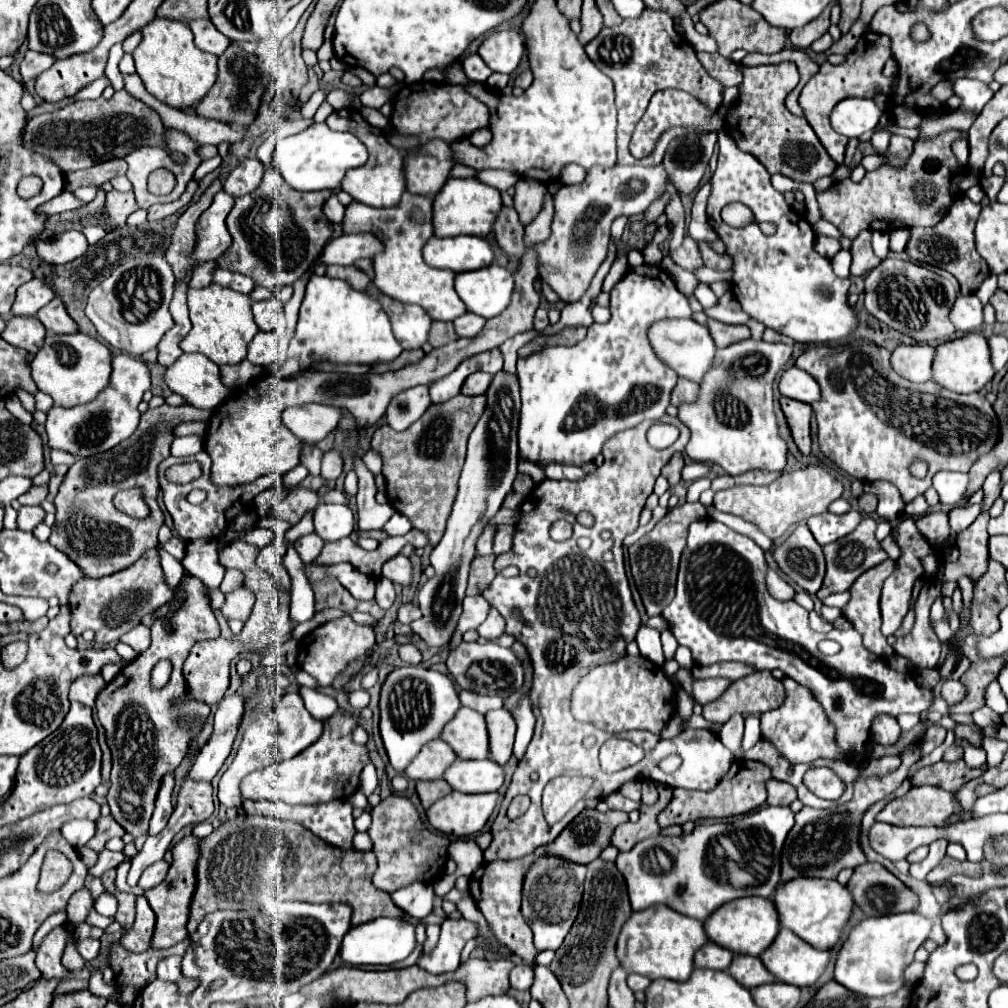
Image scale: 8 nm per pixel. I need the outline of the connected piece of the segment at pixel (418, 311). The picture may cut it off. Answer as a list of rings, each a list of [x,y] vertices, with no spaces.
[[[378,294],[378,298],[380,302],[384,302],[384,310],[388,310],[388,316],[392,318],[392,330],[402,348],[404,350],[422,348],[422,344],[428,342],[432,318],[420,306],[402,304],[384,294]]]

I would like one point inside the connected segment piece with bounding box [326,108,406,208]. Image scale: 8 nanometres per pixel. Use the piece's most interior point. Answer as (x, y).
(380, 182)

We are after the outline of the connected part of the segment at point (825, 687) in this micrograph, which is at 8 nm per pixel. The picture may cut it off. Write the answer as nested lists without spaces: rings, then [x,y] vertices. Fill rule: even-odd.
[[[710,518],[696,520],[688,530],[688,544],[680,560],[676,596],[662,610],[662,616],[678,644],[684,644],[692,650],[696,664],[708,666],[722,660],[736,660],[752,664],[758,670],[780,668],[786,676],[794,678],[816,696],[828,720],[836,728],[836,744],[842,756],[840,760],[816,760],[812,764],[832,768],[846,782],[848,788],[840,800],[828,802],[816,798],[808,788],[804,788],[800,784],[802,772],[806,772],[812,764],[794,764],[790,776],[790,762],[784,760],[766,738],[760,738],[752,750],[746,751],[744,760],[764,762],[770,766],[776,780],[796,786],[798,800],[804,806],[840,806],[852,800],[854,782],[860,778],[862,764],[868,758],[866,746],[874,718],[880,714],[922,714],[932,706],[934,690],[920,686],[914,678],[914,672],[892,670],[884,658],[868,652],[862,644],[860,632],[854,628],[834,628],[830,634],[818,634],[810,630],[808,612],[802,606],[798,606],[794,600],[780,602],[770,596],[766,588],[766,572],[768,562],[764,558],[764,550],[752,538]],[[824,638],[840,642],[842,650],[836,656],[820,654],[816,644]]]

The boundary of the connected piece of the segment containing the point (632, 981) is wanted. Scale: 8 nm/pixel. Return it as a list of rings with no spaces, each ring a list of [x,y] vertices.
[[[628,974],[628,988],[632,990],[632,992],[638,992],[638,990],[646,990],[648,986],[650,986],[650,980],[646,978],[646,976],[640,976],[640,974]]]

